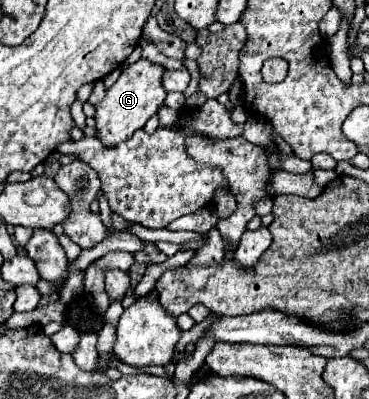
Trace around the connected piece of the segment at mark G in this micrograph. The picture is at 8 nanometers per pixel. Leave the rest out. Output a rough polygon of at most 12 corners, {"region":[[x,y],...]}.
{"region":[[128,65],[96,105],[96,129],[114,147],[164,105],[166,69]]}

